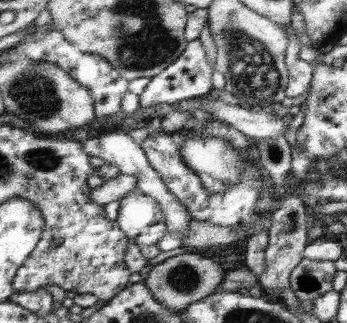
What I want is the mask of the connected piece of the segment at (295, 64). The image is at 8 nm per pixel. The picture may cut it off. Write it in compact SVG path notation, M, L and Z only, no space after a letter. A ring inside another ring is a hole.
M295 36L288 42L285 63L289 68L289 81L285 93L288 97L299 97L309 90L314 65L300 58L300 45Z

